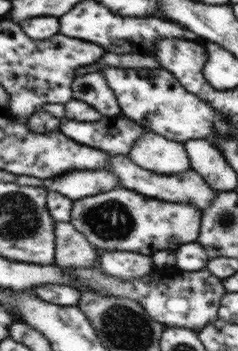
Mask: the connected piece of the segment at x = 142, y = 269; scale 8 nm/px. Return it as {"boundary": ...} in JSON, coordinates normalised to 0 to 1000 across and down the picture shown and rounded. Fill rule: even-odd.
{"boundary":[[[445,712],[412,735],[408,752],[437,764],[445,783],[513,792],[521,801],[613,786],[630,769],[655,764],[634,729],[525,712]]]}

